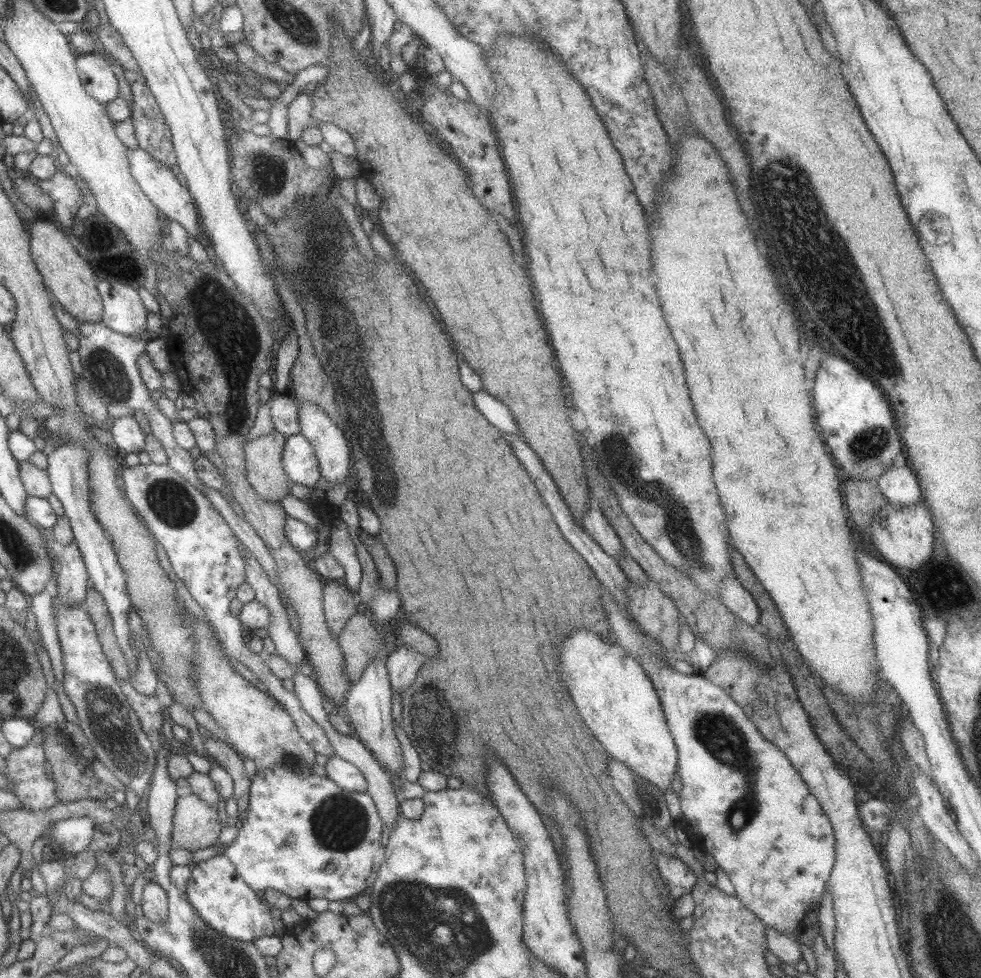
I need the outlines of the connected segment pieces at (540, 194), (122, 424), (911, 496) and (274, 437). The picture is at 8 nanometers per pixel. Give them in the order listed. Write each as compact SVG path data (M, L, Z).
M500 38L496 44L496 50L492 50L488 54L488 66L492 70L495 83L499 90L499 98L495 102L494 112L489 114L492 124L497 132L501 155L504 157L507 171L512 178L511 185L514 186L514 196L516 196L516 206L518 206L518 218L524 226L524 242L526 242L526 254L530 260L530 270L532 270L532 278L534 278L534 288L536 288L536 299L538 304L536 308L542 314L545 329L549 334L549 342L553 348L556 358L556 364L560 370L562 380L568 380L572 388L572 396L569 395L570 404L584 414L588 429L587 434L591 439L593 452L596 452L596 458L600 471L610 483L610 487L616 494L616 499L623 508L626 516L630 519L630 523L634 529L640 533L640 536L646 540L652 548L670 565L675 566L678 570L683 570L684 574L691 576L694 585L700 588L700 591L712 597L720 596L720 585L723 578L731 572L735 573L733 567L733 554L730 544L730 532L728 532L728 524L726 524L726 514L724 508L720 504L719 493L714 486L712 476L712 446L704 434L704 430L700 428L696 414L694 414L694 406L688 394L688 386L686 386L686 374L684 374L684 364L678 352L678 344L670 334L668 322L662 314L662 306L660 306L660 298L658 292L654 288L654 280L656 276L652 276L652 262L650 262L650 254L652 254L652 240L648 236L648 224L646 224L646 214L642 210L642 206L636 200L634 194L634 186L628 178L628 174L624 172L624 164L620 154L616 152L616 148L612 146L610 136L606 136L606 128L600 122L600 116L596 114L596 110L592 108L590 98L586 96L584 87L578 82L570 72L566 72L566 68L562 68L562 64L554 58L554 54L546 52L544 46L528 42L528 40L518 40L518 38Z
M135 417L115 418L109 431L114 439L112 446L120 453L139 454L143 450L146 434Z
M904 457L894 460L892 469L875 481L889 502L906 506L923 500L924 494L919 486L919 479Z
M274 429L244 445L248 482L260 499L268 503L281 503L289 493L298 492L284 474L285 440L286 436Z

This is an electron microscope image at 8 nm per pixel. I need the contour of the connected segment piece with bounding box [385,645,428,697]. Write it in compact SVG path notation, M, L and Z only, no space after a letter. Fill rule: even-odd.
M398 645L386 658L386 668L393 692L403 693L416 680L419 668L427 661L427 656L413 648Z

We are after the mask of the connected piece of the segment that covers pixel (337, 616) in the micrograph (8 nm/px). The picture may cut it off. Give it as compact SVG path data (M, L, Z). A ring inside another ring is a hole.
M324 581L323 606L328 630L339 638L346 622L355 613L362 612L362 598L351 592L344 581Z

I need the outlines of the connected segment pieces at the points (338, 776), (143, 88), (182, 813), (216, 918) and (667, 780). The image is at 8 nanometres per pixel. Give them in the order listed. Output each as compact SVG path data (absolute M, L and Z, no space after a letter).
M335 755L328 758L325 770L327 777L331 778L339 788L353 793L366 793L367 780L354 763Z
M143 80L131 84L134 129L139 147L164 166L173 168L177 154L170 126L167 124L152 91Z
M184 792L180 793L173 813L171 835L173 844L176 844L178 848L196 851L209 846L218 846L218 835L224 826L221 825L220 819L218 819L216 806L210 806L192 792Z
M219 848L219 853L210 860L203 860L194 867L194 869L191 870L191 876L189 878L188 884L187 884L187 889L185 890L187 893L188 900L190 901L190 904L193 906L193 909L196 910L198 914L201 915L201 919L204 920L204 922L208 923L208 926L211 926L212 928L216 929L216 932L220 932L228 938L232 938L234 940L242 940L242 941L253 941L256 938L264 937L264 936L274 936L274 931L277 927L277 920L278 920L278 915L275 912L274 909L271 909L271 905L264 900L263 898L260 898L256 895L256 890L252 890L246 883L245 880L238 874L238 871L236 870L236 867L232 864L232 861L225 855L223 851L220 852Z
M576 628L576 632L564 640L560 656L564 662L564 682L568 684L568 690L580 708L584 722L590 726L600 744L608 748L606 752L613 760L624 763L634 774L656 785L666 794L678 770L677 746L655 686L640 662L623 646L604 642L598 634L585 628Z

